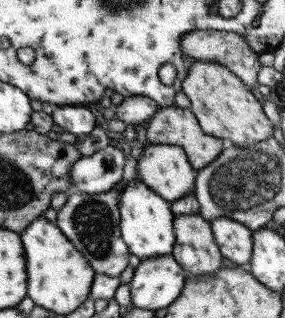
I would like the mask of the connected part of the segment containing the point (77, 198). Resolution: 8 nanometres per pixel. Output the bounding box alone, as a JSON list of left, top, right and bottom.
[55,157,137,277]

